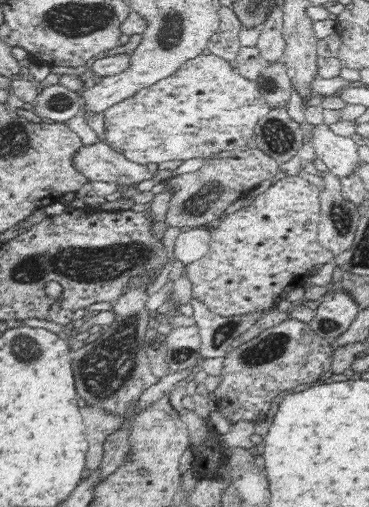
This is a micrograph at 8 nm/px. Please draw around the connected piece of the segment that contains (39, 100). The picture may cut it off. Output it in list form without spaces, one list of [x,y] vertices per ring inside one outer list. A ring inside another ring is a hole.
[[[44,86],[37,97],[33,109],[40,117],[53,122],[66,122],[79,113],[83,105],[80,93],[73,92],[64,86]]]

